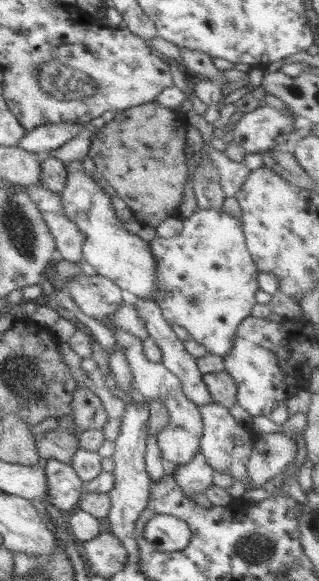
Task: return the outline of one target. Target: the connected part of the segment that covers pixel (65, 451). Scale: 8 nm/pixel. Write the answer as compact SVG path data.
M54 428L47 430L40 439L35 438L35 444L39 457L69 464L73 460L73 454L80 449L77 436L66 429L61 433Z

